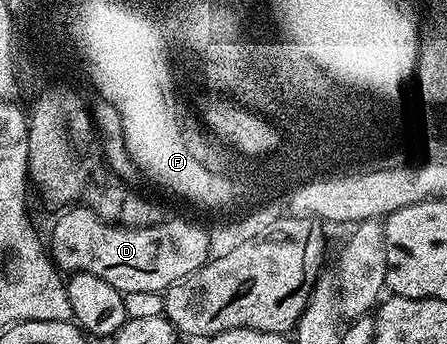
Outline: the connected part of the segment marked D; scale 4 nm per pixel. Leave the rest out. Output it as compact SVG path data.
M72 205L67 209L61 210L60 215L56 219L56 224L52 227L52 247L50 243L50 258L57 268L64 273L90 273L94 277L102 277L102 281L106 281L106 285L114 285L114 289L118 289L122 293L129 291L155 291L165 292L168 288L173 287L175 283L180 282L181 279L186 278L188 275L193 275L196 270L210 258L208 252L208 235L196 223L191 223L188 219L172 219L172 217L165 218L162 223L155 223L149 227L117 227L115 223L107 223L98 218L95 213L88 207L83 205Z

